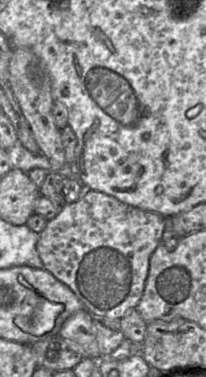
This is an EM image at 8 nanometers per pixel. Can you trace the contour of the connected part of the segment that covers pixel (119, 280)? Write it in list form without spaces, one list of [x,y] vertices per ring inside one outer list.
[[[83,186],[82,196],[66,204],[48,221],[39,235],[37,251],[45,269],[67,285],[93,317],[121,319],[136,308],[143,295],[150,257],[161,243],[165,226],[166,218],[158,213],[127,205],[113,196]]]

